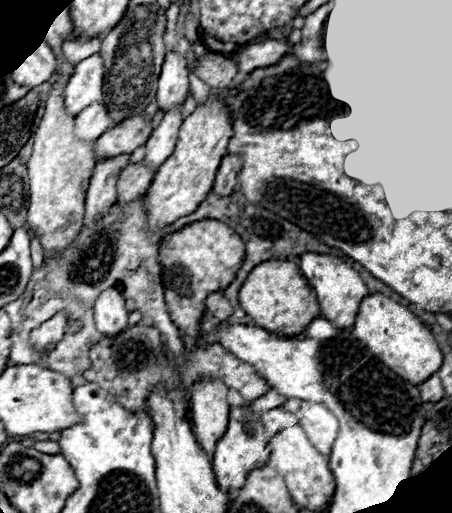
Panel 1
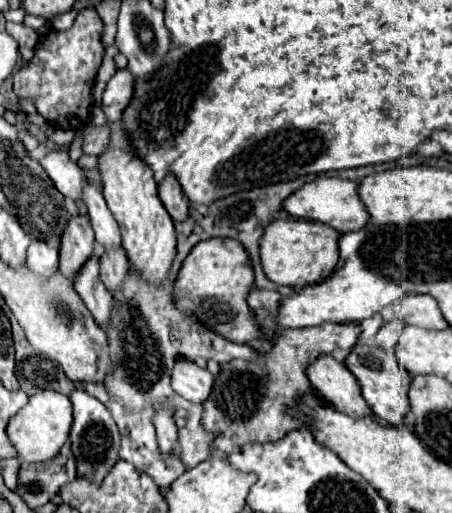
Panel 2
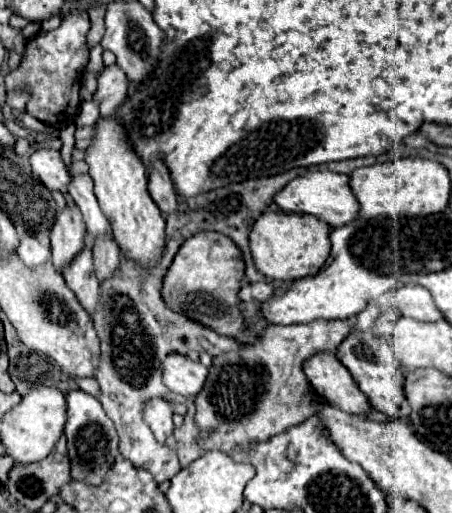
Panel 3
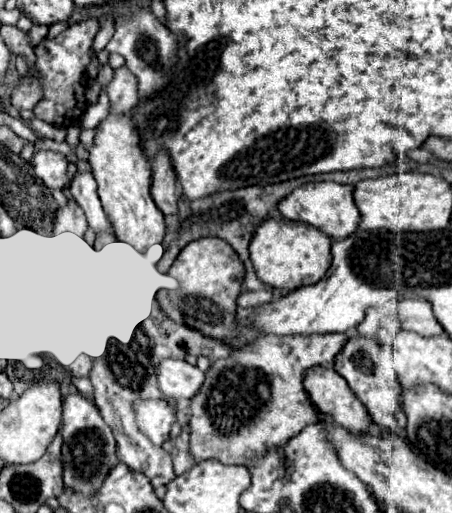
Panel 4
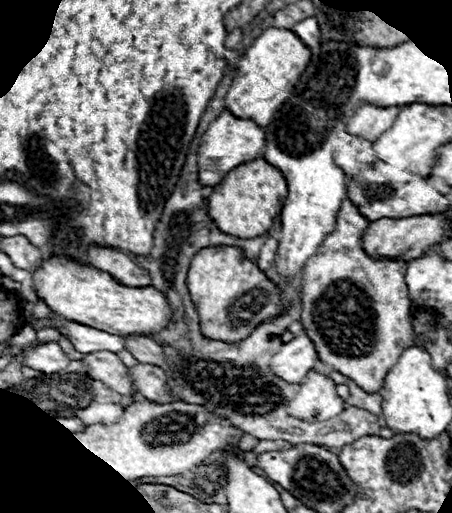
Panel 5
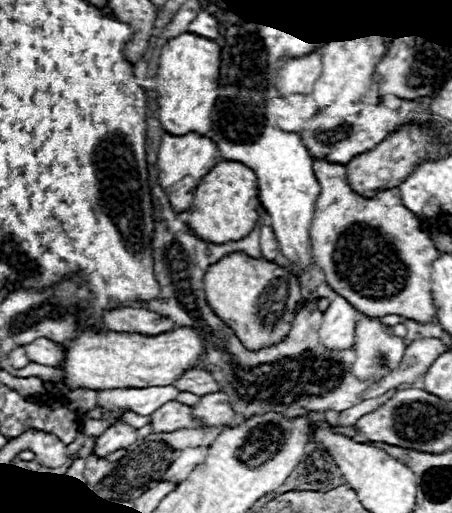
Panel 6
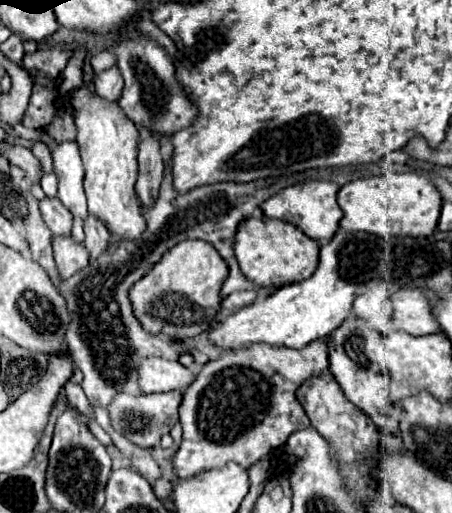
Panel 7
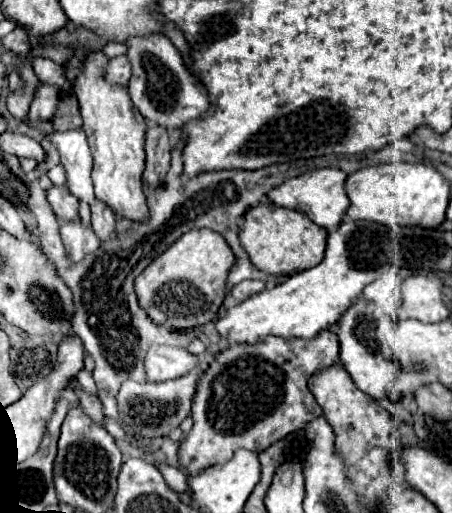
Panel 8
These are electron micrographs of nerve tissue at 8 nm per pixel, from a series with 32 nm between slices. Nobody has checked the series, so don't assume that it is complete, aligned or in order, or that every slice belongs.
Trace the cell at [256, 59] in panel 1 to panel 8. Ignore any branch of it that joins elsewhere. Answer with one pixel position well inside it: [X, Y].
[119, 72]

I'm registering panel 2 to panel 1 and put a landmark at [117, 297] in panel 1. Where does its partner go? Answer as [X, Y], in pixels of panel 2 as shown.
[188, 368]

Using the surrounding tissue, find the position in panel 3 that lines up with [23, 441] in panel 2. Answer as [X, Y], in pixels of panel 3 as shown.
[19, 440]

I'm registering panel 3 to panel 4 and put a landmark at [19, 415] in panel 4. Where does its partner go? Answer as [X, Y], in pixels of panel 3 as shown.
[22, 414]

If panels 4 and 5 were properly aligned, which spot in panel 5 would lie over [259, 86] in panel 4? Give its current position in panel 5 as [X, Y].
[91, 136]

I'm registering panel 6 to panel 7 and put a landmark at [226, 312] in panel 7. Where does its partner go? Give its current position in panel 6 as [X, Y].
[278, 259]

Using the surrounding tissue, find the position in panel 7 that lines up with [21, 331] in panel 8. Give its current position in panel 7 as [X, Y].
[11, 340]

